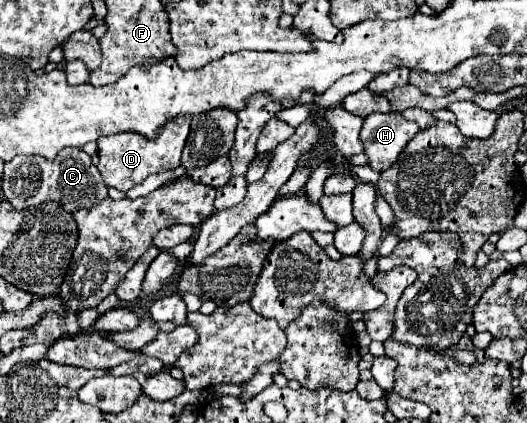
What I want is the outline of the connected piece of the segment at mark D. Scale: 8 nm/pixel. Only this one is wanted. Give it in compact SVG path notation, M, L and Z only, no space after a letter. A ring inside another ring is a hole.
M178 118L174 122L168 122L158 134L156 140L140 138L140 134L112 134L98 140L98 170L104 178L104 182L112 188L118 188L122 192L130 190L132 186L140 184L146 176L176 170L180 166L180 154L186 144L190 132L190 118Z

